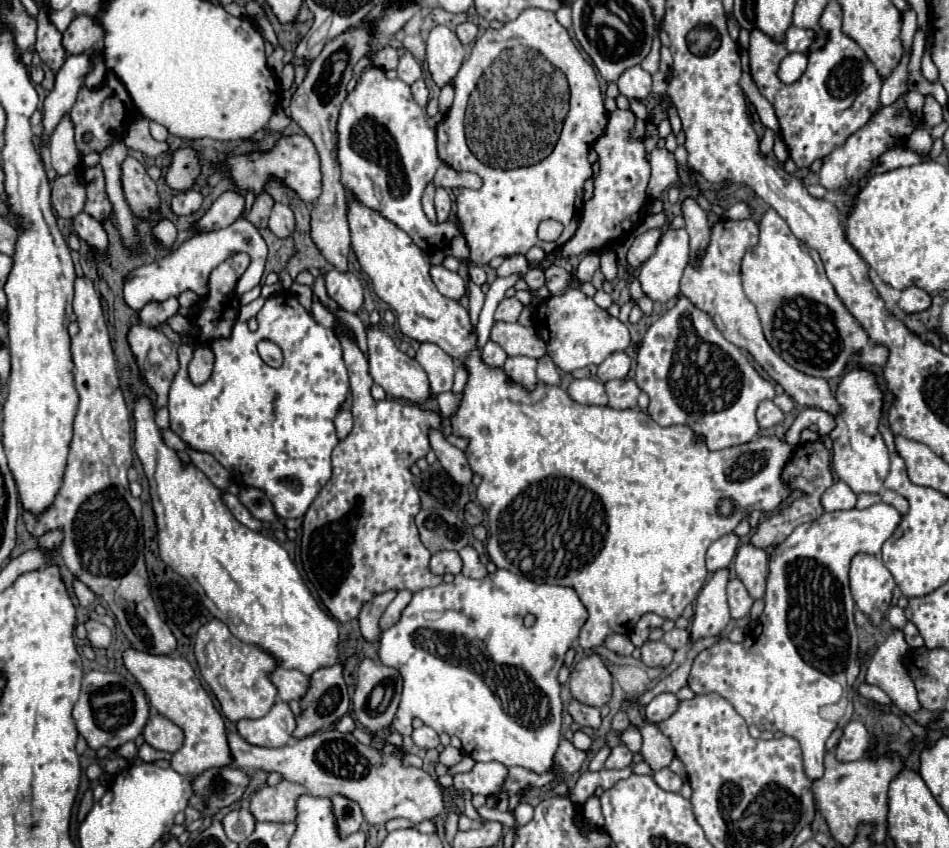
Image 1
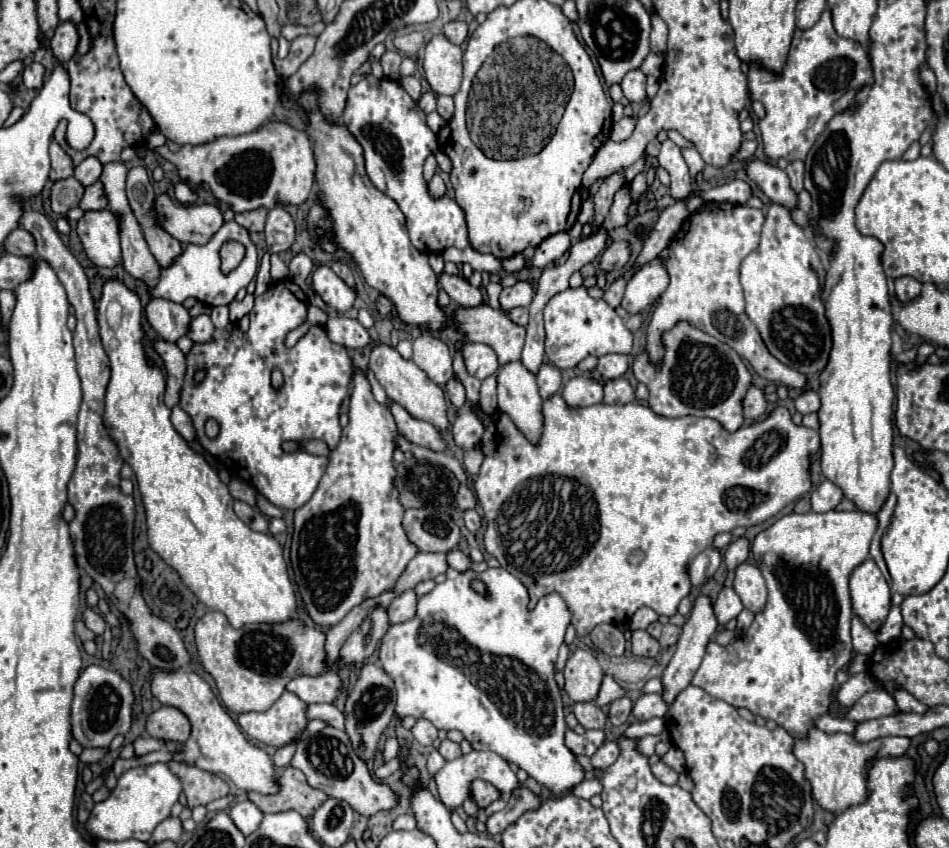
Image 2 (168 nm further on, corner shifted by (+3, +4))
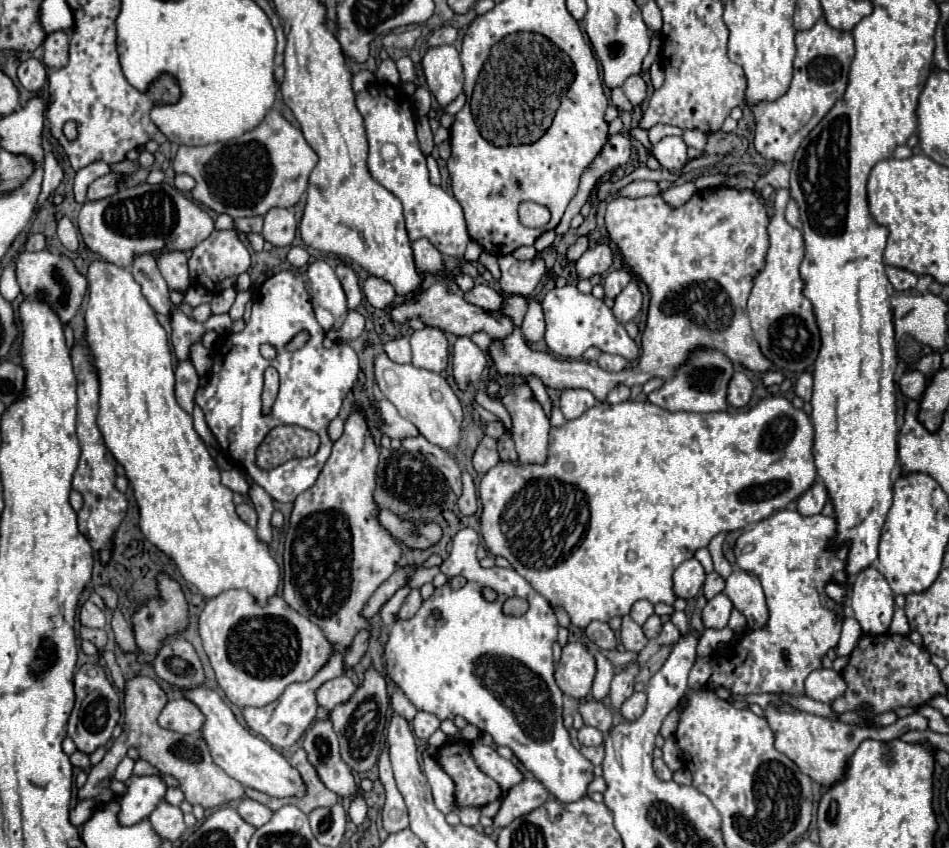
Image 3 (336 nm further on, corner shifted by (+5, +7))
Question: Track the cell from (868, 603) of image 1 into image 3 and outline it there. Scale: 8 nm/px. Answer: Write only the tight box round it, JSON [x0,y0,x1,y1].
[851,568,895,634]

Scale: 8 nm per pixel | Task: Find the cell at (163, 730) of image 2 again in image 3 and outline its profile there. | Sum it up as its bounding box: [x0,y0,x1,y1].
[159,696,205,734]

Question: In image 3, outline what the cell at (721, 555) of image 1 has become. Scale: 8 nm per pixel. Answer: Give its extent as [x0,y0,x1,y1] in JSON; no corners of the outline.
[673,558,705,598]

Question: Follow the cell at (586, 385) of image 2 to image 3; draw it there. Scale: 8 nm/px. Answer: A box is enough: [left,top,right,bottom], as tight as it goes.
[559,388,597,420]

